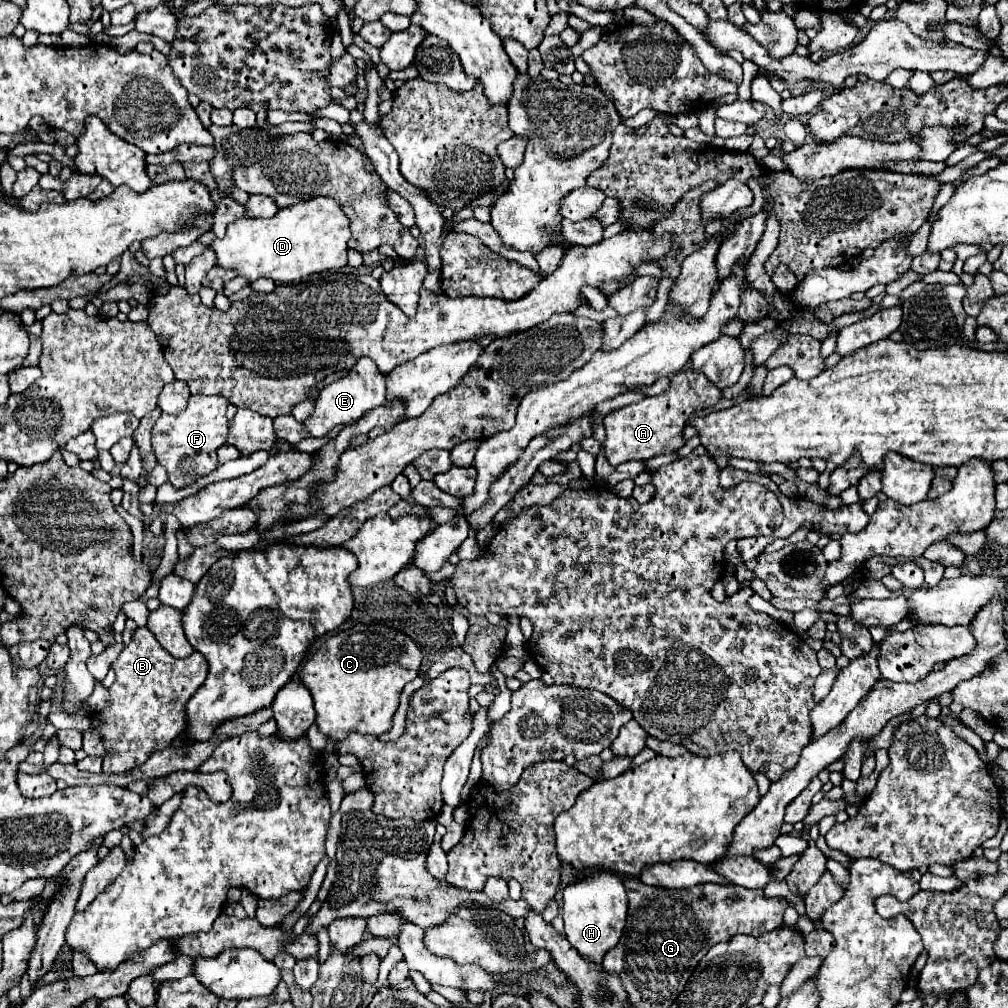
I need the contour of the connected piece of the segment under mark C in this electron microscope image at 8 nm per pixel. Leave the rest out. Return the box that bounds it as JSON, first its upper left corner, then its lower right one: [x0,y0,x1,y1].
[299,623,421,741]

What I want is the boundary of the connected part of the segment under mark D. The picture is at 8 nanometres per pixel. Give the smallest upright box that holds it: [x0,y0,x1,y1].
[211,197,351,283]

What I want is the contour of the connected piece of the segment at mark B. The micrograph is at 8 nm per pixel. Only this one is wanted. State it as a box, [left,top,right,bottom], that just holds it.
[91,627,207,773]

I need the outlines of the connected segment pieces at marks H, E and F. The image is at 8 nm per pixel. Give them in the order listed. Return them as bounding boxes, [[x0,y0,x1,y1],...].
[[563,871,627,963],[305,357,385,437],[151,395,229,489]]

